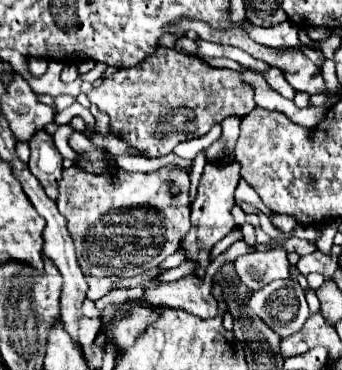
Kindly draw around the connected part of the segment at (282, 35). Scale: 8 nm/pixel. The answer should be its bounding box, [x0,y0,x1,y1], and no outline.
[246,20,300,48]

